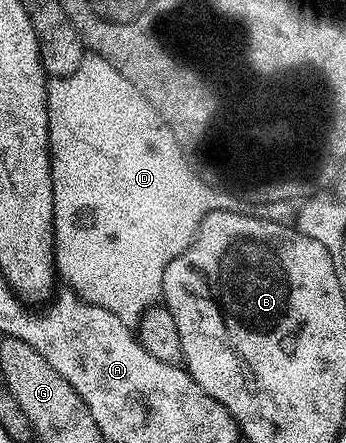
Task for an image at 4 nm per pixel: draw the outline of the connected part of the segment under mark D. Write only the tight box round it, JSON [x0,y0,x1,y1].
[47,54,224,326]

